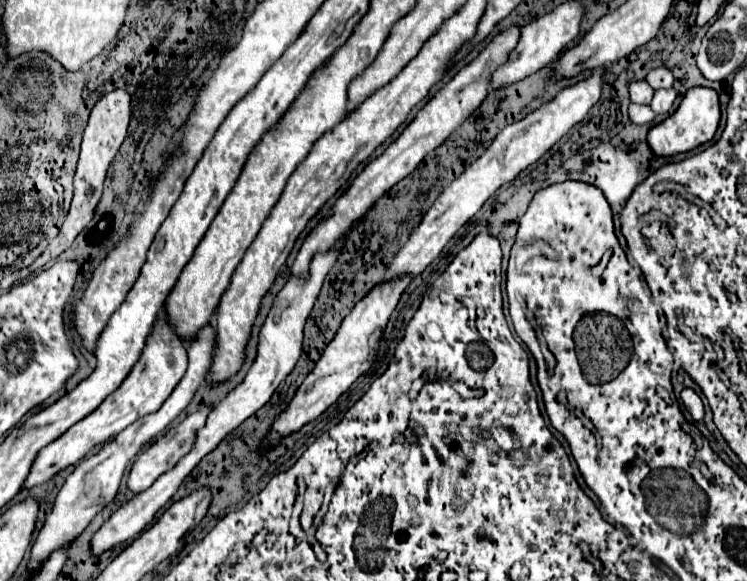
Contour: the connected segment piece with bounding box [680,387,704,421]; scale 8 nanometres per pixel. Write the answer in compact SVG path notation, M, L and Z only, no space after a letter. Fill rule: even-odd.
M686 387L684 391L682 391L682 401L684 401L684 405L686 405L686 409L690 411L690 415L696 419L696 421L700 421L702 417L704 417L704 405L702 405L702 399L700 399L700 395L692 389L692 387Z

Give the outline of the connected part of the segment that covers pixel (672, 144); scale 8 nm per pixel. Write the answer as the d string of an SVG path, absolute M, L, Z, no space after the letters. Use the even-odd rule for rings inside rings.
M692 87L686 91L680 107L674 115L666 117L662 123L654 125L648 133L648 145L654 153L668 157L676 153L690 151L706 141L710 141L718 129L720 123L720 95L716 89L710 87Z

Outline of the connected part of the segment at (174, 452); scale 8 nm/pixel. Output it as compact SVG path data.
M204 405L200 411L188 415L178 427L168 429L156 443L152 443L146 451L142 451L142 453L136 457L136 461L134 461L134 465L132 465L132 469L130 469L128 487L130 487L134 493L146 491L162 473L166 473L168 469L172 469L184 455L188 455L188 453L192 451L194 441L196 441L196 433L204 427L204 421L208 419L208 413L210 413L212 409L214 409L214 405Z

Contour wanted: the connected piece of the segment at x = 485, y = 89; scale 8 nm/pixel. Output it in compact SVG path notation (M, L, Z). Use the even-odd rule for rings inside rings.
M512 25L508 29L502 29L498 35L494 35L494 39L478 53L478 57L474 61L470 61L466 67L462 67L412 119L412 123L400 133L400 137L386 147L386 151L376 157L374 161L370 161L352 181L352 185L340 195L340 199L332 205L330 209L330 217L322 217L320 223L308 233L308 237L304 239L296 261L292 265L292 277L308 277L310 273L310 263L314 259L316 253L328 253L338 239L354 225L354 221L358 221L370 207L372 203L376 203L388 189L392 189L392 185L396 185L400 179L404 179L406 175L410 175L418 163L430 153L434 151L438 145L442 145L468 117L472 117L478 107L482 105L482 101L486 99L486 95L490 93L490 83L492 83L492 71L496 71L500 65L504 65L504 61L508 59L508 53L512 53L512 49L516 47L520 39L520 27Z

